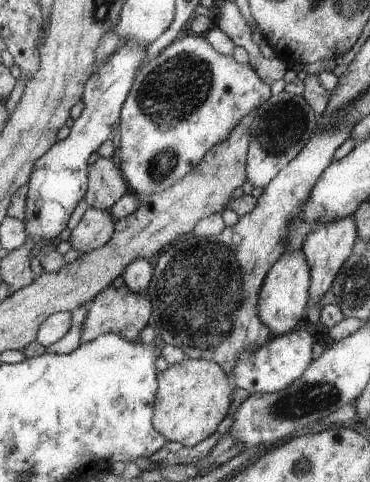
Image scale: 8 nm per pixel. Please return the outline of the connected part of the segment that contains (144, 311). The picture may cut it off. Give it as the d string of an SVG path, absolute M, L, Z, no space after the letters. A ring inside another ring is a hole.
M114 284L104 288L86 305L86 318L82 322L82 342L94 340L98 335L103 334L120 334L134 342L139 339L140 332L150 324L151 312L154 310L151 300L144 294L132 292L126 285L115 288Z

